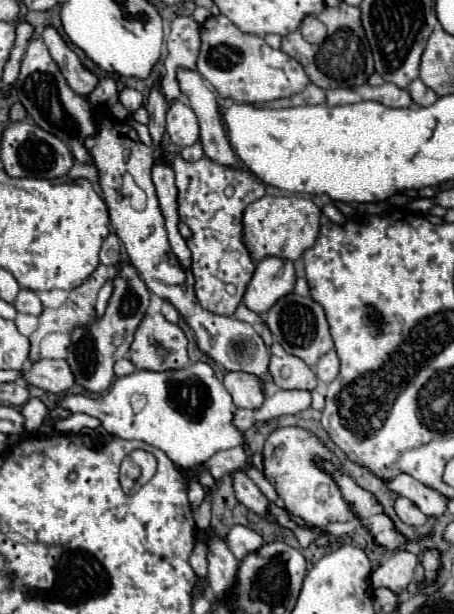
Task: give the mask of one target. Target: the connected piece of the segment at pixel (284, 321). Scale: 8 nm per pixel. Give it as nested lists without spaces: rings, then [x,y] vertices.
[[[287,294],[275,302],[275,306],[267,312],[267,326],[273,334],[273,340],[279,342],[289,354],[299,356],[311,368],[317,360],[333,348],[333,338],[329,332],[329,324],[325,318],[325,310],[313,298],[305,298],[299,294]]]

